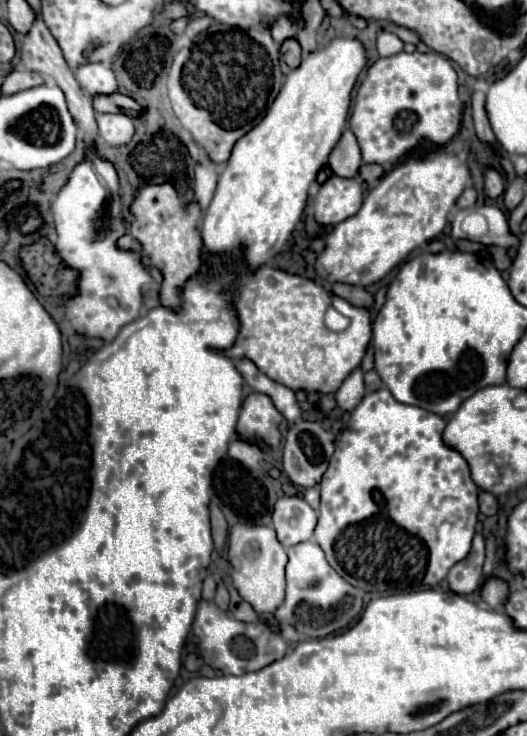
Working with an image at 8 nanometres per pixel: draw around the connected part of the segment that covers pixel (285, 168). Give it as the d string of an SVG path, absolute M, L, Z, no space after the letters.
M337 36L325 48L313 50L307 56L303 56L301 64L285 76L285 84L277 94L275 102L271 104L269 112L253 130L239 138L217 182L215 198L207 208L201 224L203 244L209 254L221 254L221 262L225 264L227 254L243 246L247 262L251 266L261 266L269 264L271 258L281 250L281 246L289 240L295 224L303 214L309 184L317 178L317 172L325 166L327 156L331 154L331 150L343 134L343 126L347 122L351 104L349 94L365 64L367 54L363 42L357 38Z

